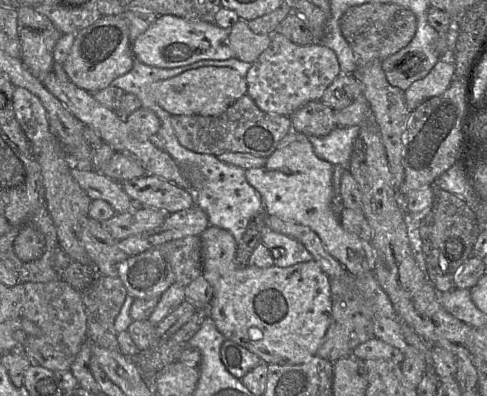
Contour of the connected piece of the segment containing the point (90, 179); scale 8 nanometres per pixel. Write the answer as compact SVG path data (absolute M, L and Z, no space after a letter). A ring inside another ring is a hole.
M72 165L71 175L92 200L107 201L115 213L137 210L138 204L125 193L121 183L110 179L101 172L83 171Z

